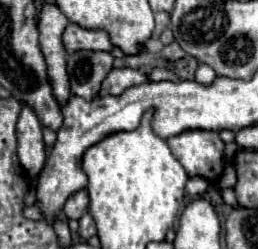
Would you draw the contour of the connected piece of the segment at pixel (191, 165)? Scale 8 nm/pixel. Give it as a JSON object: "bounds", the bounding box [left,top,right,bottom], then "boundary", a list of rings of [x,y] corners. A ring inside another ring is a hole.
{"bounds":[168,129,224,181],"boundary":[[[190,129],[170,137],[168,145],[190,177],[200,175],[208,181],[222,177],[224,143],[220,141],[216,131]]]}

